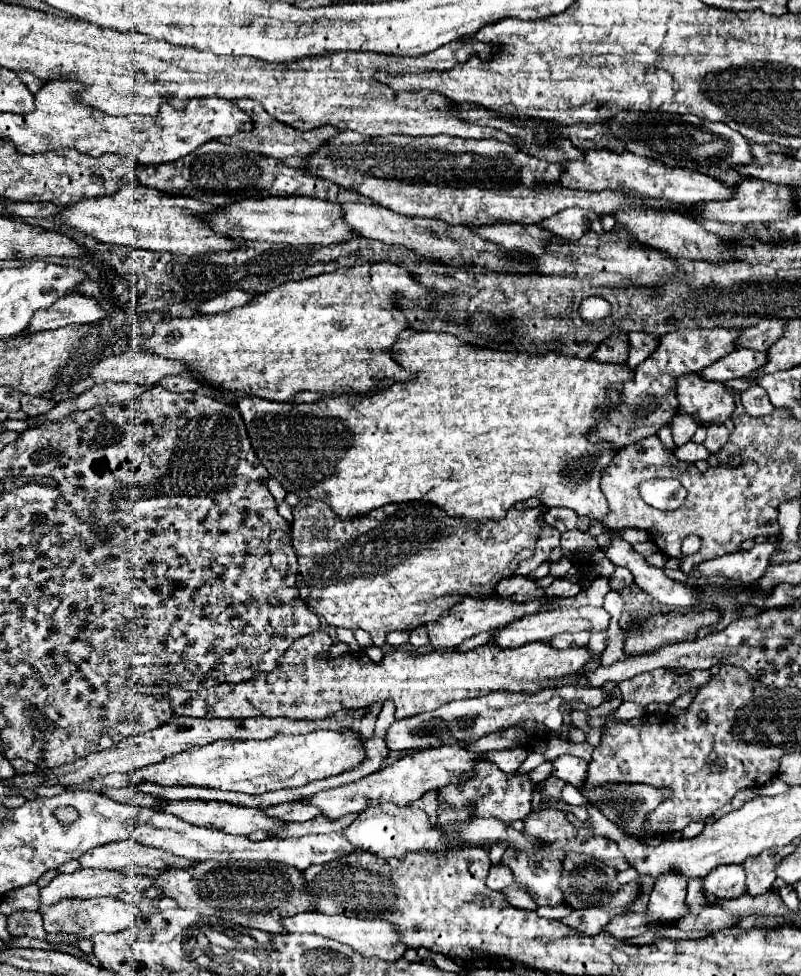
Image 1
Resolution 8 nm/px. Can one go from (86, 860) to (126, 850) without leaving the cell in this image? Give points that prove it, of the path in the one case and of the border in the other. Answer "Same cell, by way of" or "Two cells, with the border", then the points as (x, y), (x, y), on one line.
Same cell, by way of (121, 854)

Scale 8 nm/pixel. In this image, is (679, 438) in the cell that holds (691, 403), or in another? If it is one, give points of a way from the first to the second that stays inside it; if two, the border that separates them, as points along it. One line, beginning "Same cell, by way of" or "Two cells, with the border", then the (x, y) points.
Two cells, with the border (679, 410), (689, 413), (690, 415), (693, 415), (699, 421), (699, 424)

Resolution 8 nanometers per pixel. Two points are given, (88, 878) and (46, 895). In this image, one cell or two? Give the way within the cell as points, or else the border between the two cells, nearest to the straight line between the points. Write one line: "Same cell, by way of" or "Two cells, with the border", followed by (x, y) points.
Same cell, by way of (67, 885)

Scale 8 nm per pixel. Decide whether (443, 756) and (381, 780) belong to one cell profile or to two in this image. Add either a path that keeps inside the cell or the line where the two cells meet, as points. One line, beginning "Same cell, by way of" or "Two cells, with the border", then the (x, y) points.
Same cell, by way of (416, 763)

